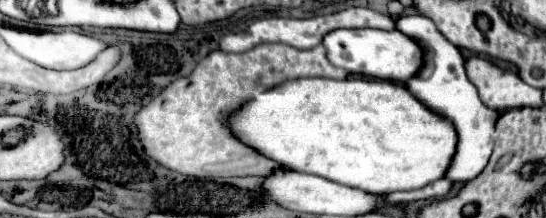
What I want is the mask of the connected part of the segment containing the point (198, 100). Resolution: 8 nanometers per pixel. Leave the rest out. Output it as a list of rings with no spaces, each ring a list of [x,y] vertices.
[[[264,43],[248,53],[212,51],[188,77],[170,83],[166,91],[156,95],[140,113],[136,113],[136,127],[146,153],[160,165],[198,179],[270,175],[280,169],[280,163],[240,143],[240,139],[232,135],[228,119],[232,111],[240,109],[256,93],[268,91],[288,79],[348,79],[350,73],[334,67],[328,57],[324,59],[324,53],[322,45],[310,51],[300,51],[284,43]]]

